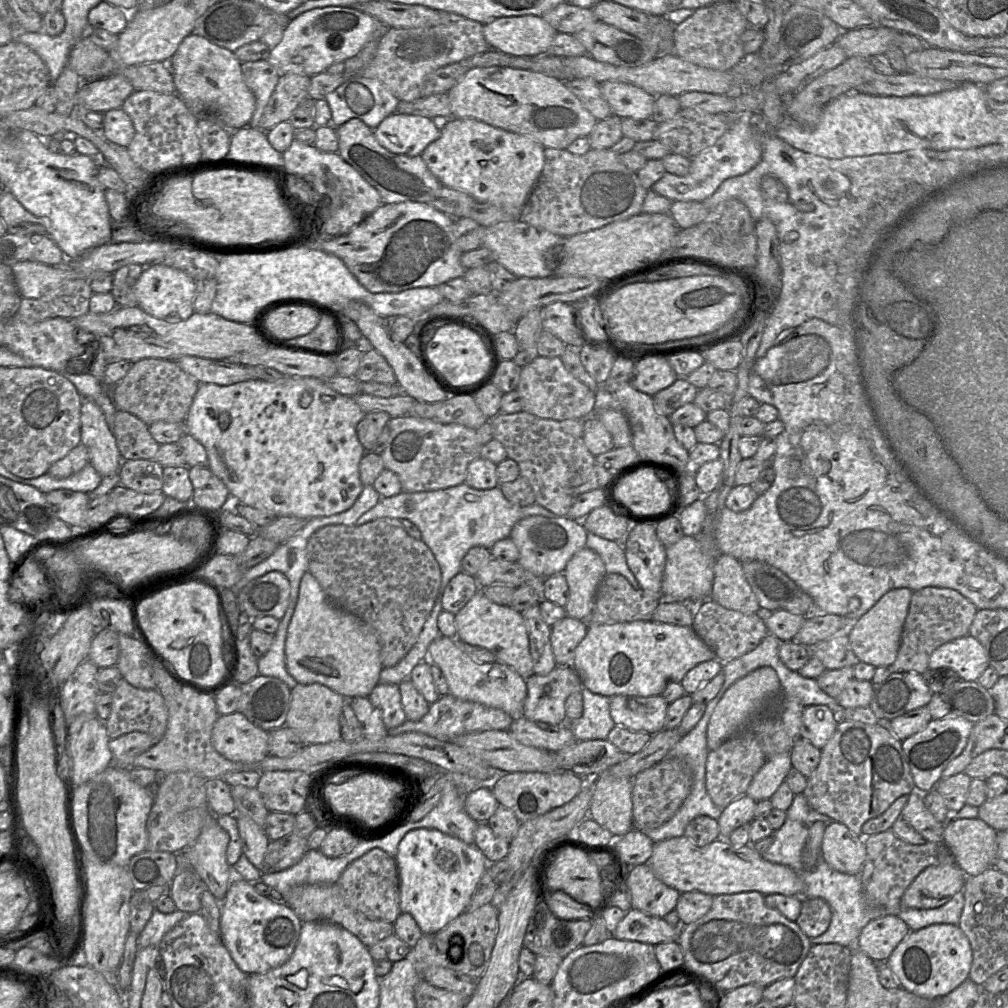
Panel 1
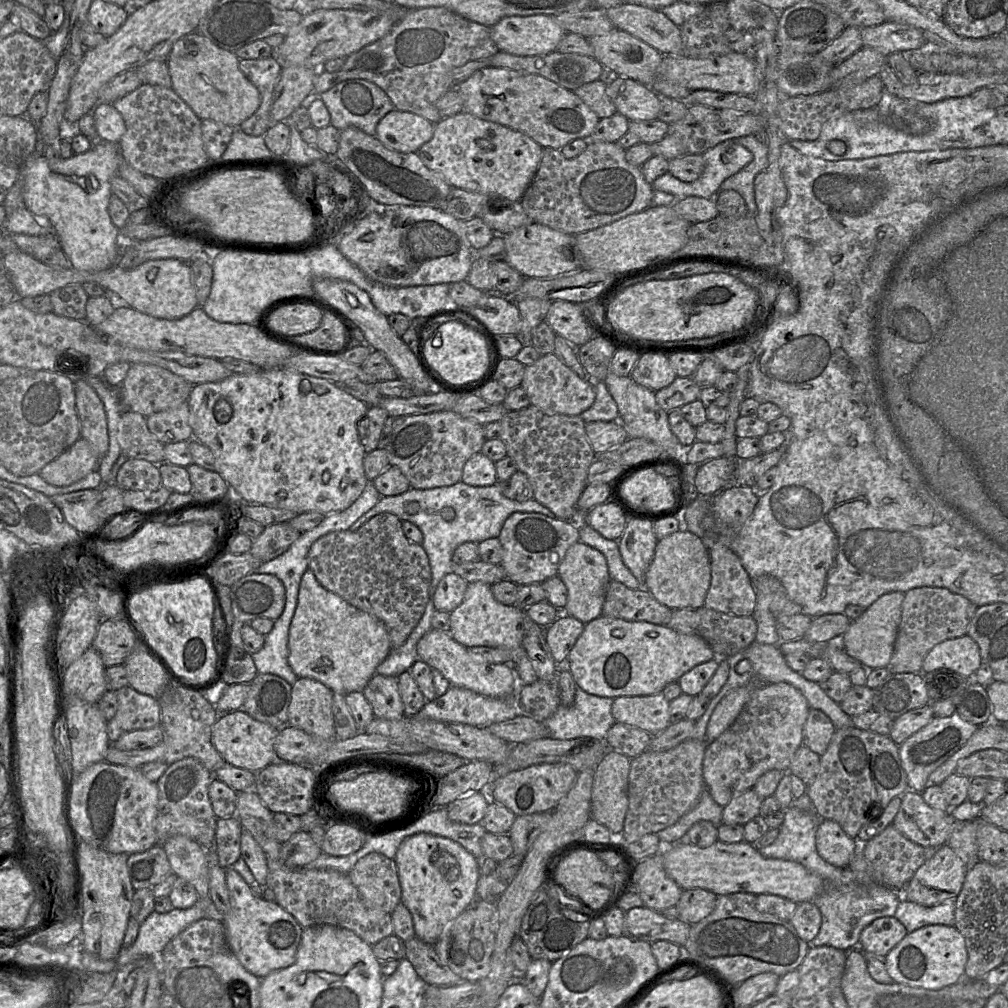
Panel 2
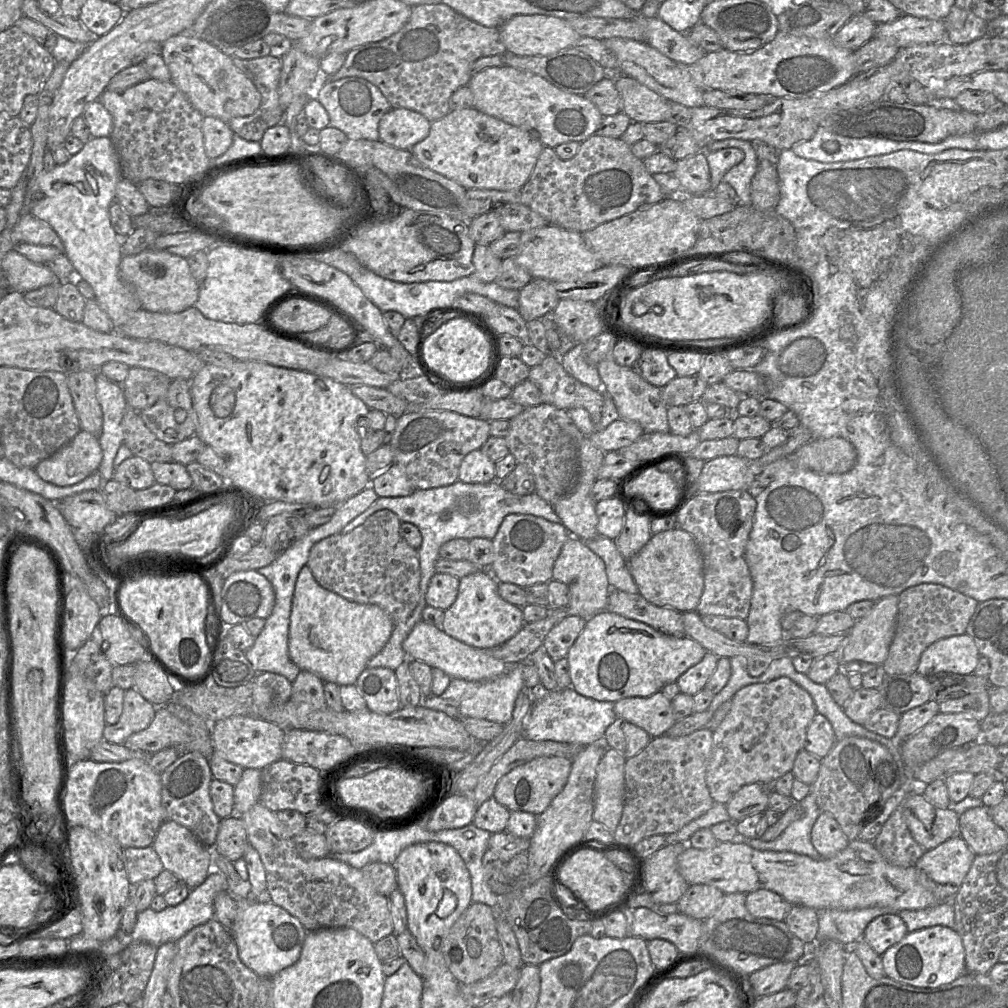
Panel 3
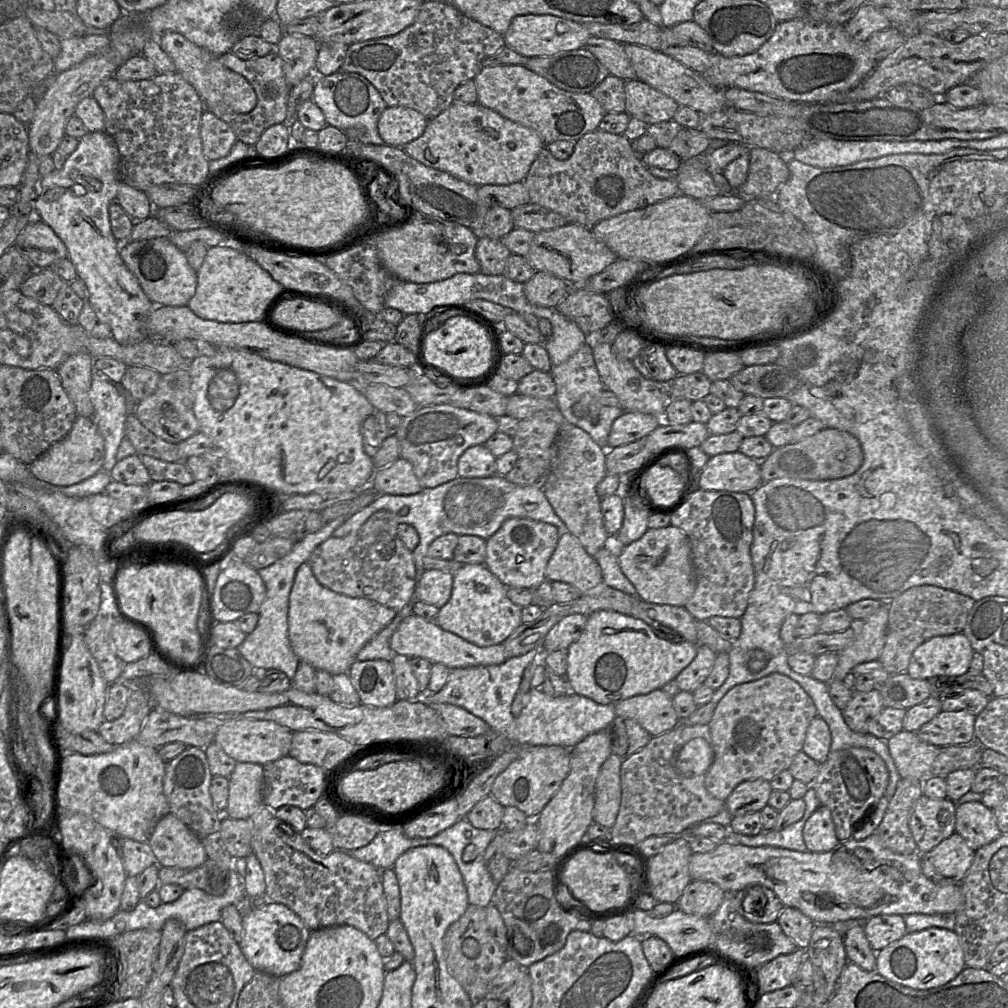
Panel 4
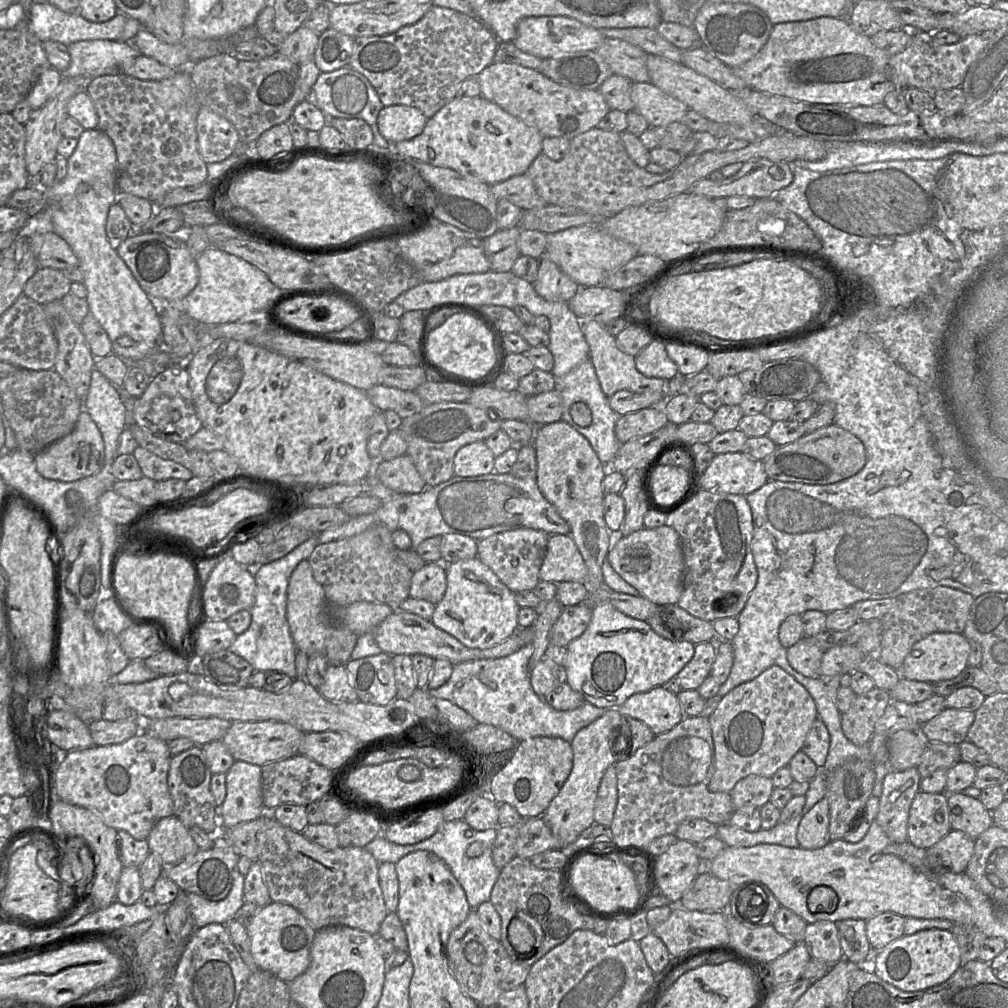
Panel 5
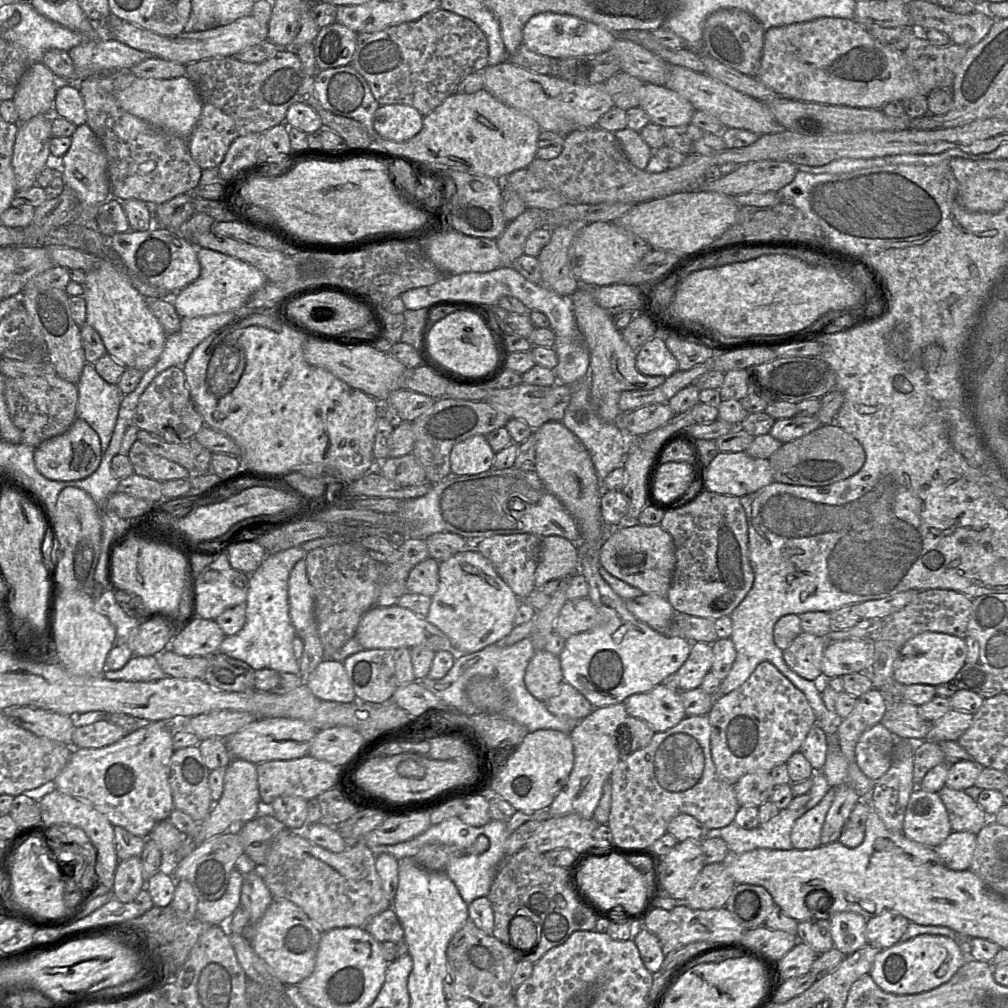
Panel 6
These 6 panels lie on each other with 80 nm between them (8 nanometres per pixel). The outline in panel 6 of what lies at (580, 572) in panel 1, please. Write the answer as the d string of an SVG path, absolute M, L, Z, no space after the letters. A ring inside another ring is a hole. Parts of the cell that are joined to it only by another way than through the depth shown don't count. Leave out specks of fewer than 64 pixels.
M560 536L542 538L540 560L535 572L536 589L554 579L568 579L579 571L577 544Z

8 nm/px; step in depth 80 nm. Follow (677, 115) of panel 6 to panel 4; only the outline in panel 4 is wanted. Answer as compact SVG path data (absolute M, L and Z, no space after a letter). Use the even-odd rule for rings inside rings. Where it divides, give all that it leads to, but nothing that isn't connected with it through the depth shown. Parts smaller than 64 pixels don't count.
M638 79L624 83L625 112L647 124L673 119L679 104L671 97Z

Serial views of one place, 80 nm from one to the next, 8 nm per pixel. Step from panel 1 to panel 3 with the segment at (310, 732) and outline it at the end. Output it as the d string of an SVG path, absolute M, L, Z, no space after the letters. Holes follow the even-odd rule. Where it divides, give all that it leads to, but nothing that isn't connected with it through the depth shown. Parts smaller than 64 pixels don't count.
M300 670L292 683L292 692L289 699L294 703L305 703L317 710L328 708L324 697L324 681L316 674Z

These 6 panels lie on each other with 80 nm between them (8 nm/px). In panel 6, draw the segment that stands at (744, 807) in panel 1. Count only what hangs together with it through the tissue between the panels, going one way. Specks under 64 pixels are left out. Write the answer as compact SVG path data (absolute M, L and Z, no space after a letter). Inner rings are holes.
M750 772L735 783L734 789L740 806L759 807L762 803L770 800L775 786L770 772Z

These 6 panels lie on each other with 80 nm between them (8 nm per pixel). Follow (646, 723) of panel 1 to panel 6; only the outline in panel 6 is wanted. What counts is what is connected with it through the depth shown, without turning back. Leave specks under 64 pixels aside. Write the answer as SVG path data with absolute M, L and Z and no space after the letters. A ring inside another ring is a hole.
M662 683L648 692L636 693L624 702L628 715L647 722L655 732L666 731L677 725L687 714L679 690L671 690Z

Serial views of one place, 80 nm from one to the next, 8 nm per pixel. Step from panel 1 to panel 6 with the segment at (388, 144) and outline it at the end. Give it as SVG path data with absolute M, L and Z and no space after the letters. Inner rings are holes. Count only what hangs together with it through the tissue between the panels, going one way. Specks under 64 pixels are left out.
M407 104L380 105L374 114L373 126L382 138L403 142L421 130L423 117L415 107Z

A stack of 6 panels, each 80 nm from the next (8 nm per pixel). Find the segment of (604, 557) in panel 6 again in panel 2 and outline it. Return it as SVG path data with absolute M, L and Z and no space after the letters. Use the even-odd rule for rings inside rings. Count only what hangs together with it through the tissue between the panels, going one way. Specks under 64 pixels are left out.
M677 531L658 540L653 561L644 578L645 587L668 608L698 609L704 606L711 582L710 555L704 541L690 531Z

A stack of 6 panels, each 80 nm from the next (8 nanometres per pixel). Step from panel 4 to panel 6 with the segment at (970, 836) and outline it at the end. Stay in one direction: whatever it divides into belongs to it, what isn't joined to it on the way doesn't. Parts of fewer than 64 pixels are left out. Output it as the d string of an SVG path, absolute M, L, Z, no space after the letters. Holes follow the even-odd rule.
M944 786L937 793L947 810L952 831L967 831L976 835L989 821L990 817L977 801L963 790Z

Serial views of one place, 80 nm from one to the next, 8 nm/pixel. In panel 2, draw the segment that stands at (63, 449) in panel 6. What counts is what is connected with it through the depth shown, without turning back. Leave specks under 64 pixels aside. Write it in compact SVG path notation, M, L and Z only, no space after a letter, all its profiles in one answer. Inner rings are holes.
M80 437L37 474L53 486L69 486L97 470L99 461L95 448Z

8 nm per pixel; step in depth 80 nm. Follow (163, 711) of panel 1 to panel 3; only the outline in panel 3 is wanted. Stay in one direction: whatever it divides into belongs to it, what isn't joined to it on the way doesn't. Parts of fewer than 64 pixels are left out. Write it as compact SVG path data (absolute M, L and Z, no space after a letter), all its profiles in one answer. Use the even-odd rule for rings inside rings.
M134 688L125 690L121 716L115 724L105 725L103 739L114 744L124 744L132 734L150 725L156 710L157 707Z

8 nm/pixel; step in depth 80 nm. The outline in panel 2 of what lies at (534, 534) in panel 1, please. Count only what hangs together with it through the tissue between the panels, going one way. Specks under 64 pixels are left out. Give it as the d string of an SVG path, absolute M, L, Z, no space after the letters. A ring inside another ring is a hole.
M540 513L511 514L498 537L503 548L502 567L506 579L517 585L542 584L557 576L558 567L567 550L580 541L580 529L572 521L549 518Z

